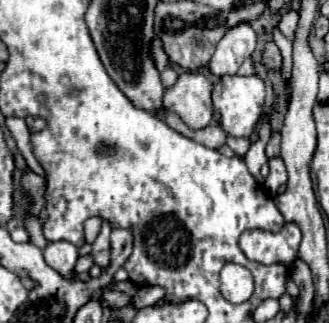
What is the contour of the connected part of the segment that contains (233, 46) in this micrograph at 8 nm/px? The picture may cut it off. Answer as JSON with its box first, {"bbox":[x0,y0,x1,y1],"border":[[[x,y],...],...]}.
{"bbox":[210,24,256,76],"border":[[[236,24],[230,28],[216,46],[216,52],[210,60],[210,70],[216,76],[236,74],[246,58],[252,56],[256,48],[256,32],[250,24]]]}

